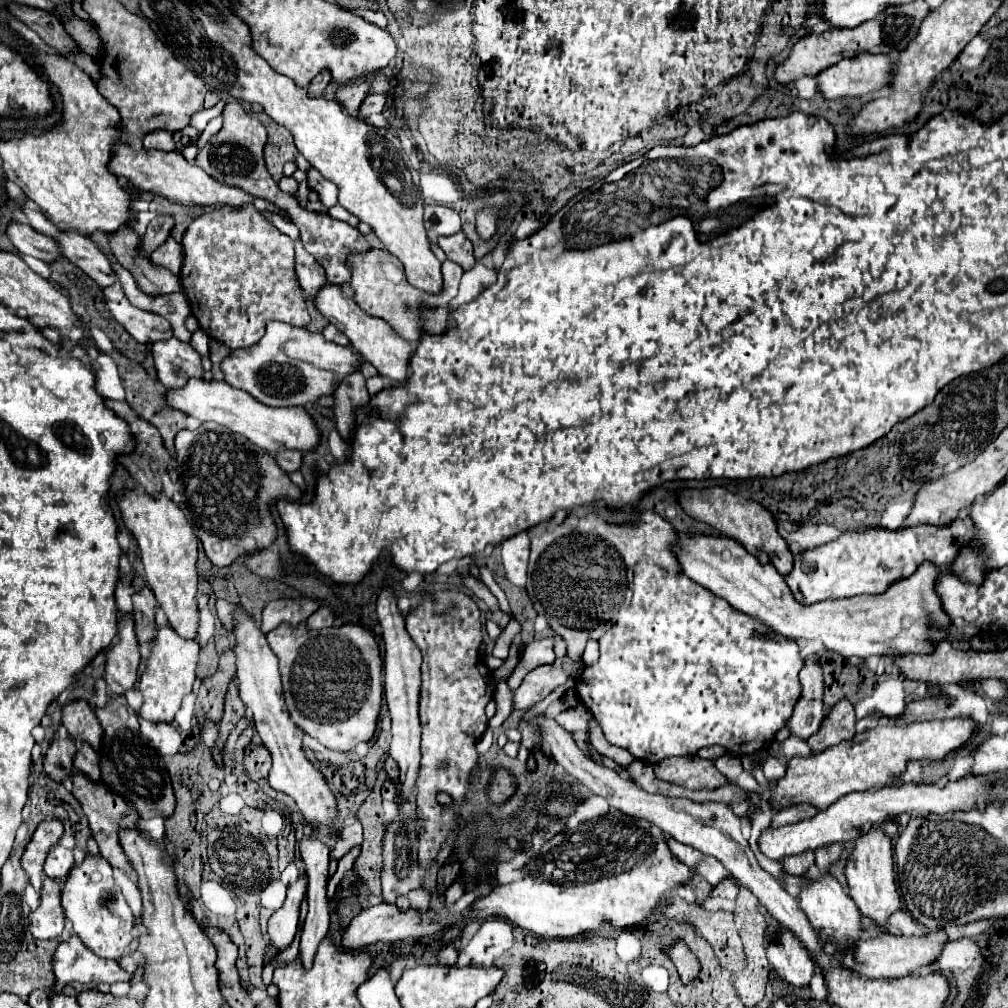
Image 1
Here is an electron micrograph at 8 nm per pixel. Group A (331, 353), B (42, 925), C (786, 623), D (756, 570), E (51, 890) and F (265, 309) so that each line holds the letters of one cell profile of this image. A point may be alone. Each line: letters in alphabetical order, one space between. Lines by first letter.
A
B E
C D
F

